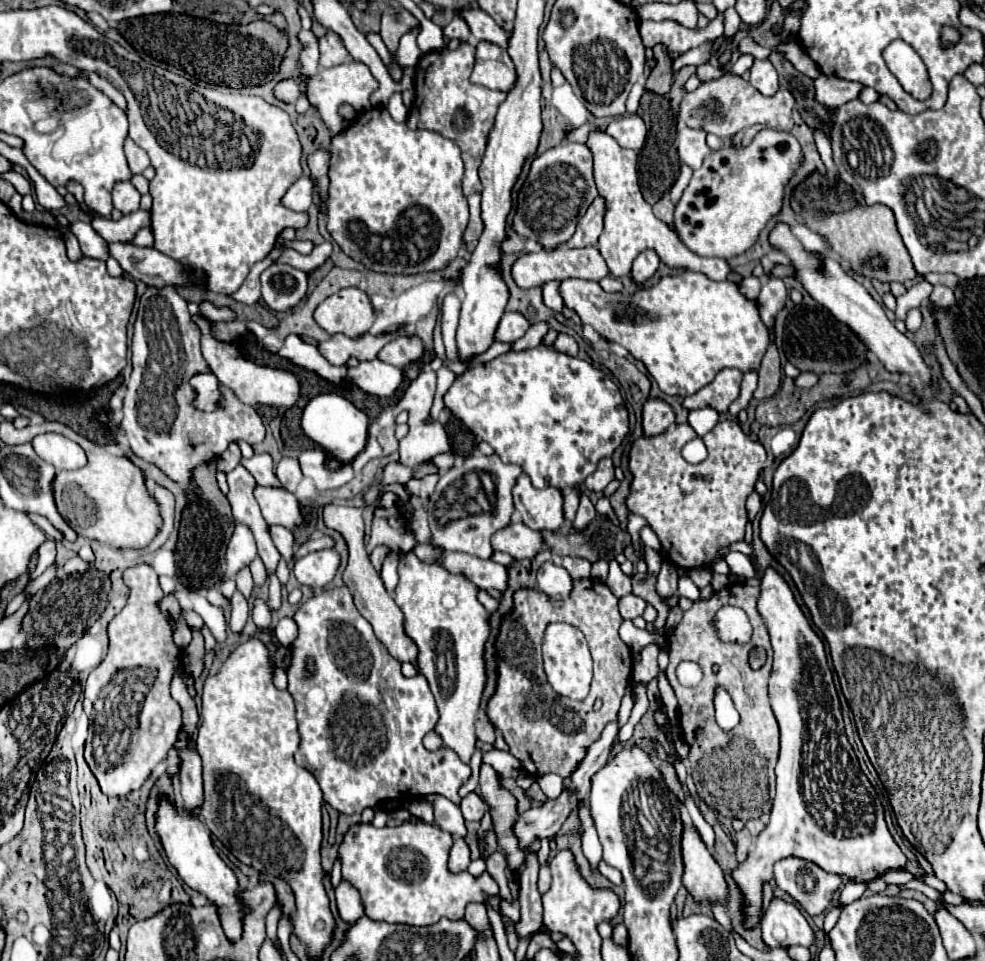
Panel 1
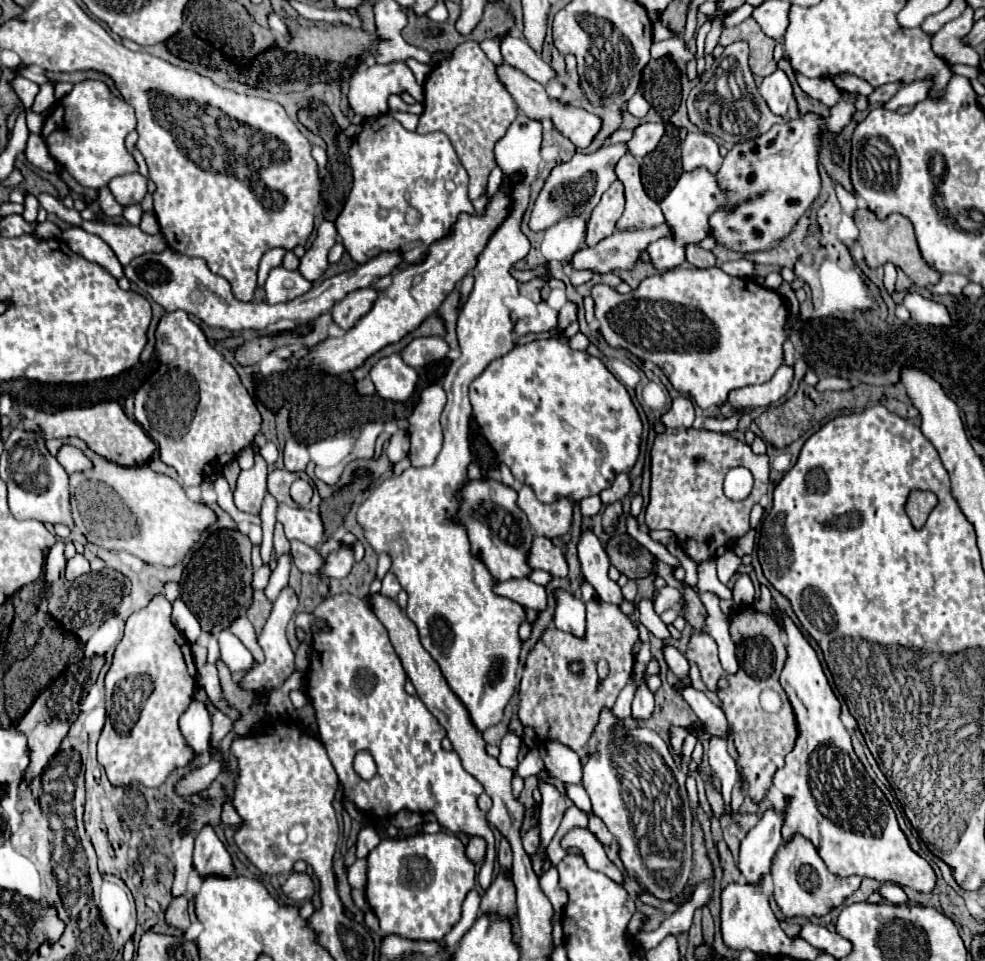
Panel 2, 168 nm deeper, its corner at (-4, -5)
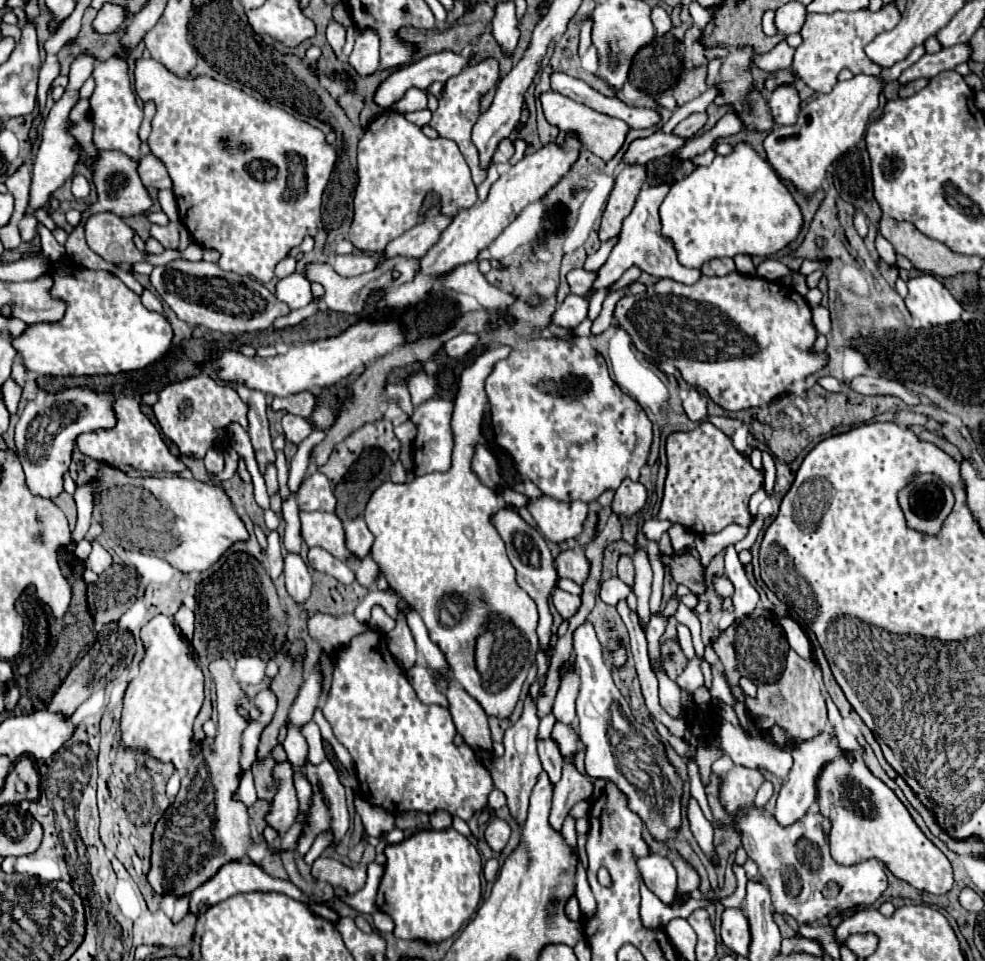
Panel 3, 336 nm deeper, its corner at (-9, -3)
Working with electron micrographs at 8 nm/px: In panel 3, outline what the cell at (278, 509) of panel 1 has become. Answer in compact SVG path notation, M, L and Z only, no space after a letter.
M301 511L299 515L301 515L303 541L309 547L321 547L341 561L355 557L345 545L343 523L335 513L321 513L321 511L305 513L305 511Z

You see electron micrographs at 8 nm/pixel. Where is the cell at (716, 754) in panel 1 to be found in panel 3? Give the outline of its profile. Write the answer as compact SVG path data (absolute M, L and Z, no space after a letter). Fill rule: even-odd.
M789 651L787 669L785 669L783 677L773 685L761 685L757 691L757 699L747 697L745 705L763 731L767 731L773 723L779 723L781 727L787 729L791 739L795 743L799 743L799 741L819 735L827 727L827 709L825 709L825 699L821 695L821 687L823 687L823 681L821 681L821 675L817 673L815 665L801 659L795 651ZM775 693L779 693L783 699L783 703L779 707L771 705L771 697Z

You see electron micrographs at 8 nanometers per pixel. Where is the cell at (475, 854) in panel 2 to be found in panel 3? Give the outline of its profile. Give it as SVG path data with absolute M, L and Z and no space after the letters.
M495 817L493 821L489 821L487 829L485 829L485 841L489 843L489 847L497 853L501 853L509 841L509 835L511 835L511 827L505 819L499 819Z

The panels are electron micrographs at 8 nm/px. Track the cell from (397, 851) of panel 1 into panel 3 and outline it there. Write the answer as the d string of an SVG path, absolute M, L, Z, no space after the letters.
M447 827L443 831L435 831L435 829L419 831L397 845L387 845L385 855L387 855L387 865L379 885L377 907L395 921L395 931L393 931L395 937L419 939L427 943L441 943L453 937L459 931L459 927L471 917L471 913L475 911L481 899L481 855L477 847L459 831Z

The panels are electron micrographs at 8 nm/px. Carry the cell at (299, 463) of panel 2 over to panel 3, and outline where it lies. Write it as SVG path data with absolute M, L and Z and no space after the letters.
M285 413L281 421L283 421L283 431L285 431L287 441L291 441L295 445L299 445L311 433L309 423L305 419L293 415L293 413Z

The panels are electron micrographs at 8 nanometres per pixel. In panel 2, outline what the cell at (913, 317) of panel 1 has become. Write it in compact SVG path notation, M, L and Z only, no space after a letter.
M908 293L904 299L904 307L910 311L910 317L918 325L950 325L950 315L946 307L932 299L924 299L920 293Z

